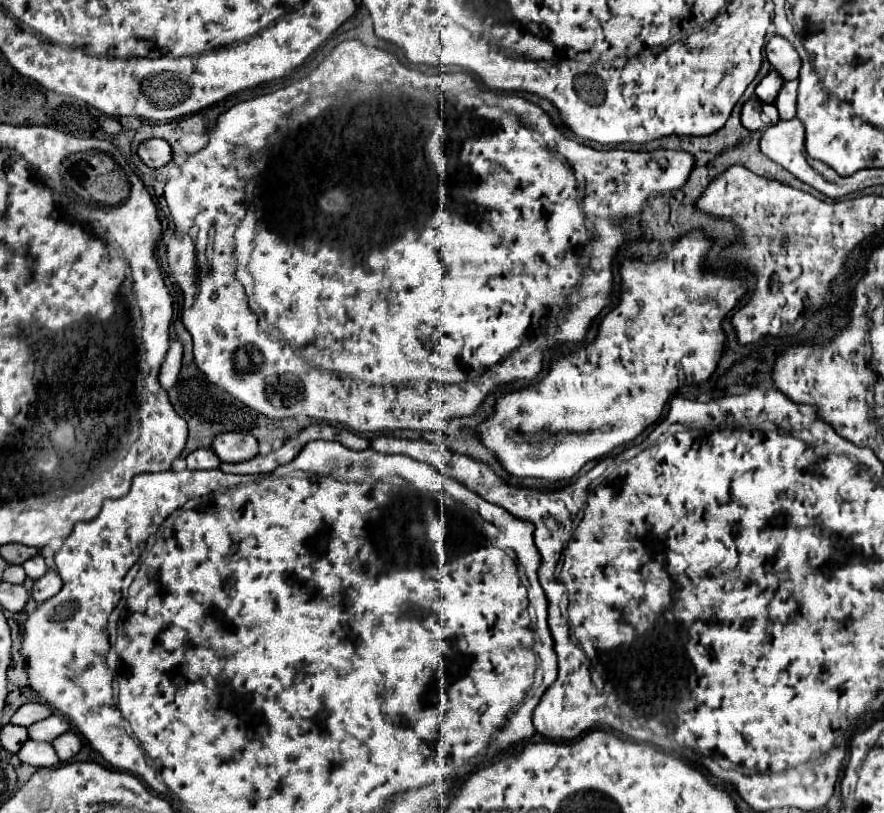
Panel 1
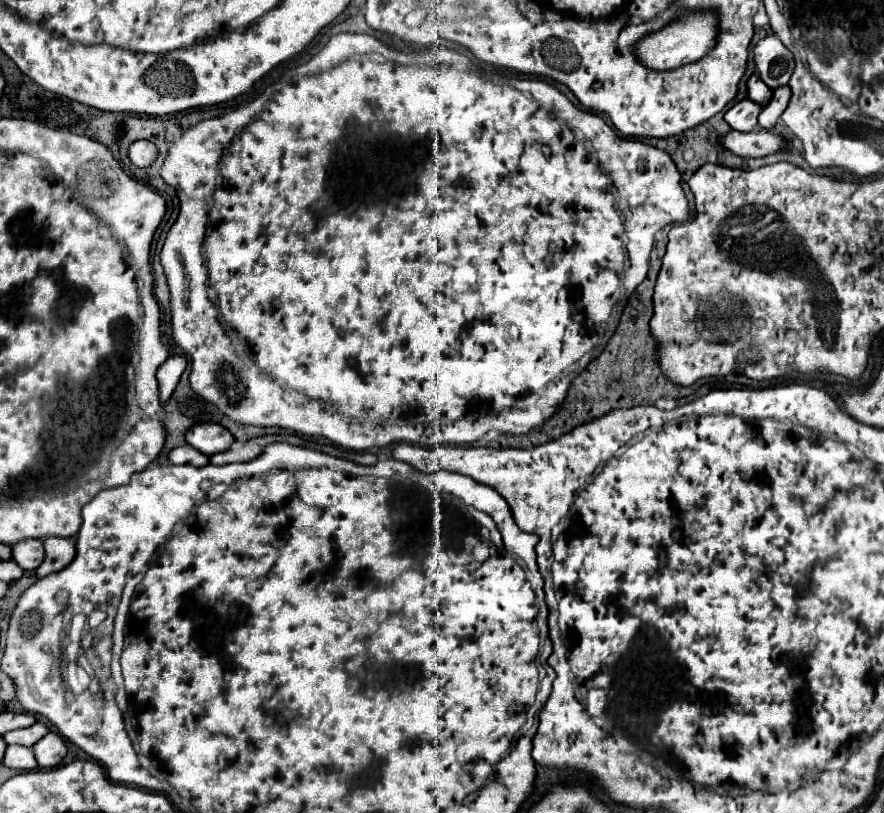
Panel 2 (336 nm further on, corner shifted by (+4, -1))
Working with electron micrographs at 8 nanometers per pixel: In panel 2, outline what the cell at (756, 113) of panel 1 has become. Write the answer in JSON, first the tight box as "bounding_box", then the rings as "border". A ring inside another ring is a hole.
{"bounding_box":[725,99,761,131],"border":[[[743,99],[725,113],[725,121],[735,131],[753,131],[759,127],[757,123],[759,113],[761,113],[761,105],[753,103],[751,99]]]}

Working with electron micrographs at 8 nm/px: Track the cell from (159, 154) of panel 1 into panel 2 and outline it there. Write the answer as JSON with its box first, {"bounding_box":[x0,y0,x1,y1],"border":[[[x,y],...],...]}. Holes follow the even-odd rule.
{"bounding_box":[129,141,157,167],"border":[[[135,141],[129,147],[129,159],[135,167],[149,167],[157,157],[157,147],[151,141]]]}

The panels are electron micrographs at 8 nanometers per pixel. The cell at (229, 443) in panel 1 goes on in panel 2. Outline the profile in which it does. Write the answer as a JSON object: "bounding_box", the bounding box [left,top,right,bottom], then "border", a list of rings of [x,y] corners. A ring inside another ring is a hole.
{"bounding_box":[185,423,233,455],"border":[[[217,423],[193,425],[185,433],[185,439],[187,439],[187,443],[191,447],[203,451],[205,455],[215,455],[219,451],[225,451],[233,443],[233,435],[225,427],[221,427]]]}

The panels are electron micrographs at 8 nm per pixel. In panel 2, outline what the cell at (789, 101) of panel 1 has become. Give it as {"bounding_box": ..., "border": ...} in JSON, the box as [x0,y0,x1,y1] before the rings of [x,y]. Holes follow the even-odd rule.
{"bounding_box":[759,85,791,129],"border":[[[787,85],[785,87],[779,87],[779,89],[773,89],[771,101],[763,107],[763,111],[759,115],[759,125],[763,129],[773,129],[773,125],[777,123],[777,119],[785,111],[785,107],[789,103],[789,97],[791,97],[791,91],[789,91]]]}

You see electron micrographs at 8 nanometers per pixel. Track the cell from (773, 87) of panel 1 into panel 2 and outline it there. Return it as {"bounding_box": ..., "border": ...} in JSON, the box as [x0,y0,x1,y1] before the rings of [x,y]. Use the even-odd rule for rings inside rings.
{"bounding_box":[747,73,771,105],"border":[[[753,73],[747,81],[747,97],[757,105],[765,105],[771,99],[771,89],[759,79],[759,73]]]}

